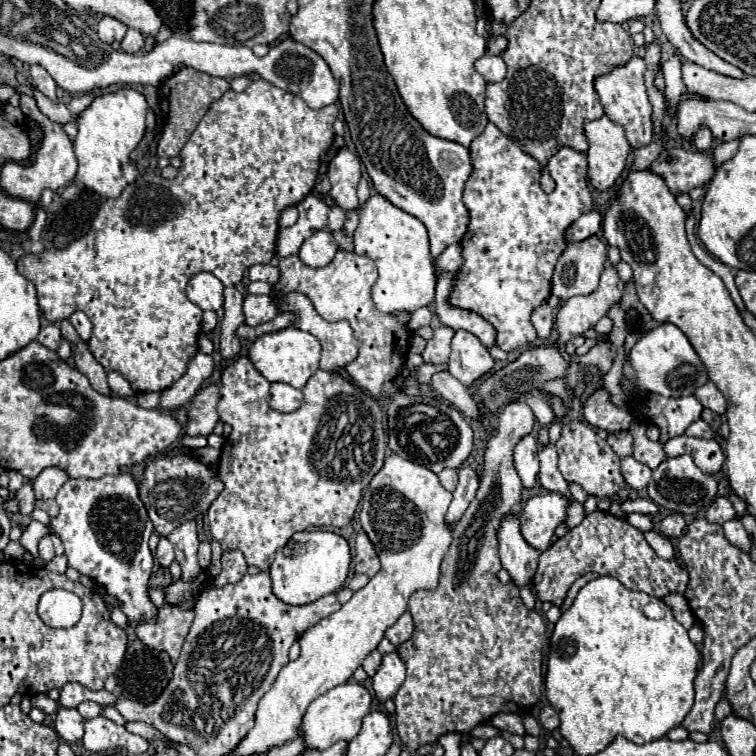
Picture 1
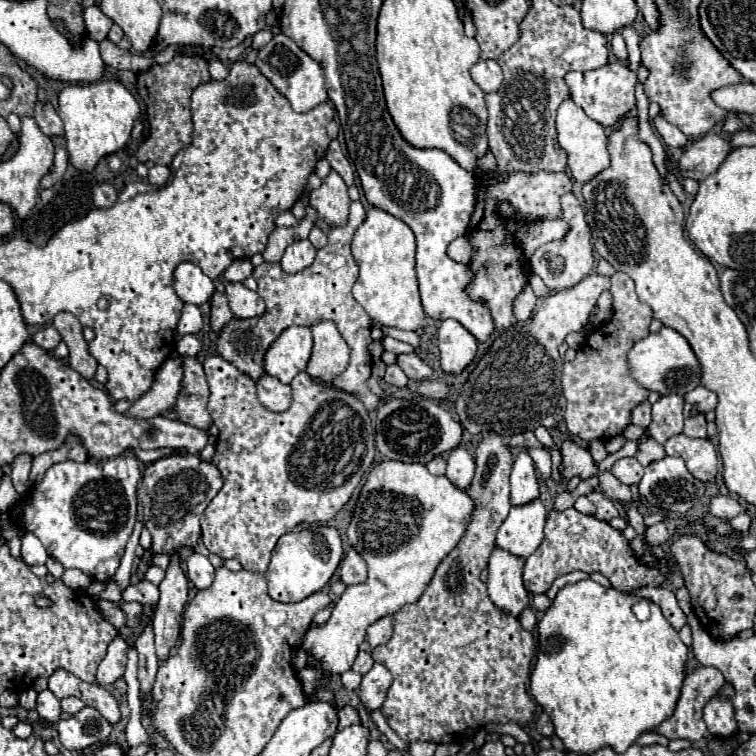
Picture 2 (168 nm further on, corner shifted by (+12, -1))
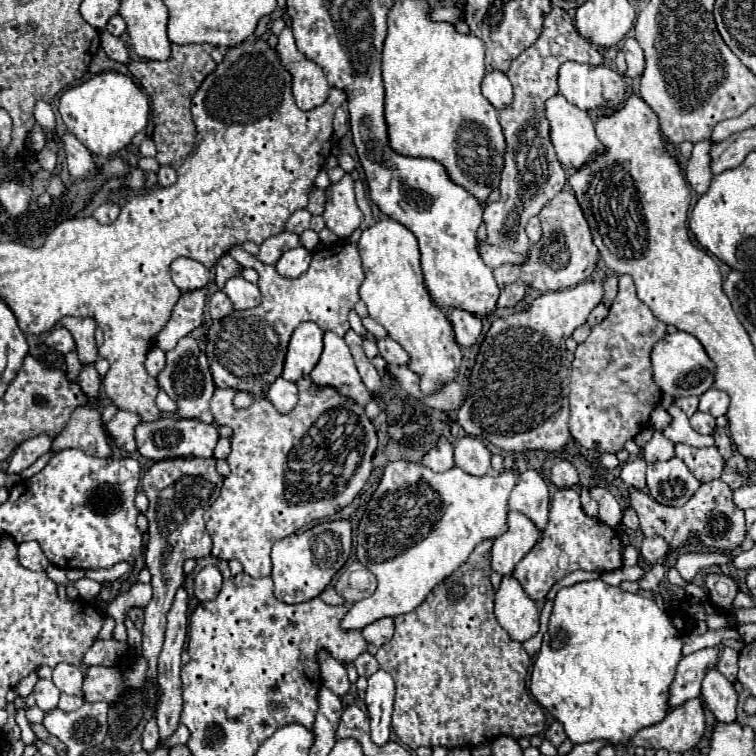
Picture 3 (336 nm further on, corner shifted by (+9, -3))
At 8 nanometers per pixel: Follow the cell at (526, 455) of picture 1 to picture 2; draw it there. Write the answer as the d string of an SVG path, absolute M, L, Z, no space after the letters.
M520 450L514 458L514 466L512 466L512 474L510 474L510 486L512 486L512 496L510 496L512 506L528 504L528 500L536 500L540 494L538 476L534 472L532 458L526 450Z

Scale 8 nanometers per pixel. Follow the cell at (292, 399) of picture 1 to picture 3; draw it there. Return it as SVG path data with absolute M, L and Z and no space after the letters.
M277 378L269 390L267 390L267 400L281 412L287 414L295 408L297 404L297 386L285 378Z

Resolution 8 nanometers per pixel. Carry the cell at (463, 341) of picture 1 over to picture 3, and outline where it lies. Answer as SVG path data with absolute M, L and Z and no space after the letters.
M453 308L449 320L455 326L455 338L461 346L471 346L479 334L481 334L481 320L477 314L461 310L461 308Z

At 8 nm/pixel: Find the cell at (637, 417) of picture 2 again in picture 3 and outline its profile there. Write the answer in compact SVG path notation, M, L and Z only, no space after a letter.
M657 406L655 408L655 412L651 414L651 420L649 420L649 424L655 428L655 430L663 430L665 426L669 426L671 424L671 414L663 408L663 406Z

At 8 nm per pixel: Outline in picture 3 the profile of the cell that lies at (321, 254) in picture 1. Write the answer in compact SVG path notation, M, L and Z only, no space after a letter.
M303 246L299 248L293 248L293 250L287 250L279 262L275 264L275 270L285 276L285 278L299 278L311 264L311 252L305 250Z

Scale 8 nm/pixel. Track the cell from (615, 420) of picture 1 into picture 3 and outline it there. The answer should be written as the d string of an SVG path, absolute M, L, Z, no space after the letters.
M627 274L619 276L619 292L607 318L593 326L589 338L577 346L571 366L569 428L581 446L599 452L619 452L627 440L633 440L649 424L651 412L661 402L649 356L665 334L667 324L657 320L649 306L637 298L633 278Z

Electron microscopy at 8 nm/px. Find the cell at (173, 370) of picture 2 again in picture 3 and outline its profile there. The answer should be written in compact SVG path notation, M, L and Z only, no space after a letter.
M119 410L119 412L115 414L115 418L105 424L105 432L109 434L111 442L113 442L117 448L127 450L127 452L135 452L137 446L135 446L134 430L140 422L141 419L137 414Z

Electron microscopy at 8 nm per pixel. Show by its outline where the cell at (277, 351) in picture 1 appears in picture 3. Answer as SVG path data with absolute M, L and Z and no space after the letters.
M315 322L301 324L291 336L281 376L287 378L289 382L301 380L315 368L321 352L323 352L323 330Z

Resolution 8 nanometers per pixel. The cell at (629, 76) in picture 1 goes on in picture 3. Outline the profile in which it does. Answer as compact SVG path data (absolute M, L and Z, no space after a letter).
M565 62L559 68L559 94L563 94L571 104L579 106L581 110L603 110L603 108L617 108L623 98L625 98L625 80L619 72L607 68L607 66L591 66L591 64L581 64L581 62Z

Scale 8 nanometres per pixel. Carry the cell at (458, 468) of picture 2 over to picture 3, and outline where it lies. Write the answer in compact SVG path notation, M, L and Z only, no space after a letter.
M465 436L455 446L455 464L473 476L485 476L491 466L491 452L481 438Z

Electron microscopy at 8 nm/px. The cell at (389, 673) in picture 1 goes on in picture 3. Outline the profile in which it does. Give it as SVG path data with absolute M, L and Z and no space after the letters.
M377 670L369 678L367 686L367 712L371 718L371 740L375 744L383 744L389 740L391 734L391 712L393 712L393 698L395 698L395 682L393 678Z

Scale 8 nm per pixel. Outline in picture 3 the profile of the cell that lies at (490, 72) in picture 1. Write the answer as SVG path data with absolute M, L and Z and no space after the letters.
M487 72L485 80L483 80L483 96L497 108L503 110L513 102L513 88L511 82L505 74L495 72Z

